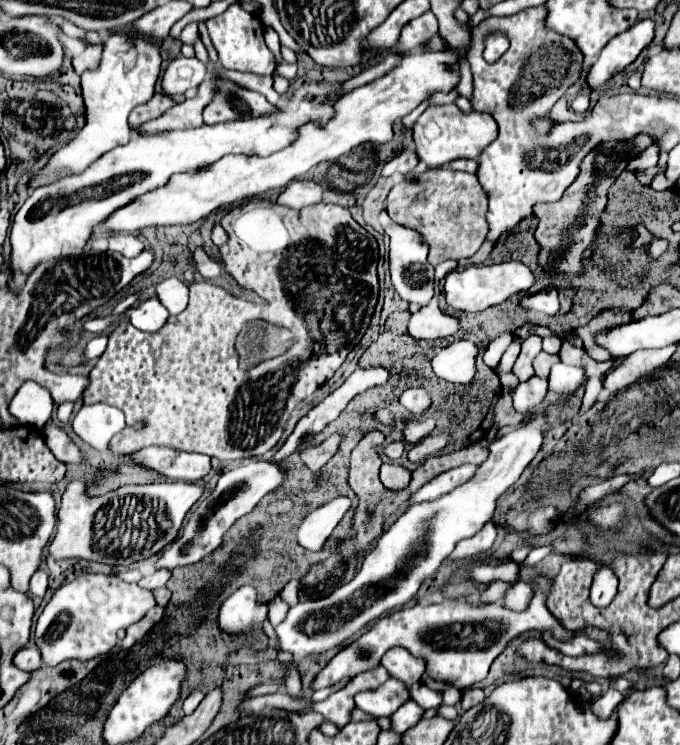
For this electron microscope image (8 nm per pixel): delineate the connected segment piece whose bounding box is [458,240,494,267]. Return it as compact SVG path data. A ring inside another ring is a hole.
M486 240L481 248L476 252L476 254L468 259L460 260L458 262L458 265L460 266L468 266L469 265L480 265L483 264L489 257L494 245L490 243L490 241Z

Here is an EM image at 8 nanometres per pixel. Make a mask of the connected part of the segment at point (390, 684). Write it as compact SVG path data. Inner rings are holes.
M388 679L374 691L356 693L356 707L374 717L392 715L404 701L408 701L408 687L400 679Z

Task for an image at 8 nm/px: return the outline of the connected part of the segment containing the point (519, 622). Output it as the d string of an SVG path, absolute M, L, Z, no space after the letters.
M536 575L534 579L534 589L532 589L532 599L528 603L528 607L524 611L512 611L508 607L504 607L502 603L486 603L486 605L474 605L472 601L464 599L464 597L458 597L458 599L444 599L442 603L434 603L434 605L414 605L414 607L408 607L408 609L400 609L396 613L390 613L386 617L382 617L368 633L364 633L360 639L356 639L352 645L348 645L346 649L342 649L314 679L312 687L314 689L322 689L322 687L328 687L344 677L354 677L366 669L374 669L378 663L380 663L380 657L392 647L392 645L400 645L400 647L406 647L410 649L414 655L420 655L426 659L426 675L430 679L436 679L436 681L446 681L446 683L452 683L456 685L458 689L468 689L468 687L474 687L478 685L480 681L486 679L488 675L488 669L492 665L492 661L506 649L506 645L514 639L514 637L520 637L522 633L526 631L550 631L554 635L554 639L558 641L570 641L578 635L586 635L590 639L598 639L602 643L608 643L608 633L604 633L602 629L596 629L596 627L588 627L588 629L580 629L576 633L564 629L560 625L560 621L556 621L552 617L552 613L548 613L548 607L546 607L546 599L548 599L548 593L552 591L552 579L550 577L544 577L544 575Z

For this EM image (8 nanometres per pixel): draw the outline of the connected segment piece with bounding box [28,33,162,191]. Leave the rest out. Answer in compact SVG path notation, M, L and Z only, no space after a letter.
M128 33L112 35L103 46L100 67L94 71L86 71L82 75L82 99L86 105L86 125L82 127L82 131L78 131L72 137L70 143L66 143L60 151L56 151L40 171L36 171L30 177L28 189L32 191L36 187L52 183L54 181L52 177L58 175L60 171L68 171L70 175L82 173L88 165L98 161L98 157L102 157L110 149L118 145L126 145L132 137L128 115L134 107L150 101L150 97L154 95L154 85L160 75L160 63L162 63L160 51L152 41L134 33L132 37Z

